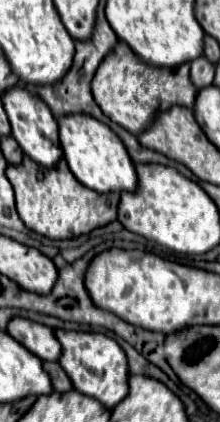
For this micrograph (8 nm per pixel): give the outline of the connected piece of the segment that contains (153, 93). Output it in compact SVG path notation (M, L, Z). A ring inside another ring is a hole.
M117 41L117 47L109 53L109 59L101 63L97 79L93 79L93 97L111 121L119 123L133 135L139 135L151 125L157 111L167 111L173 105L193 107L197 87L193 87L190 79L190 63L178 66L177 71L157 71L157 67L149 67L149 63L137 59L137 55L129 51L127 43Z

